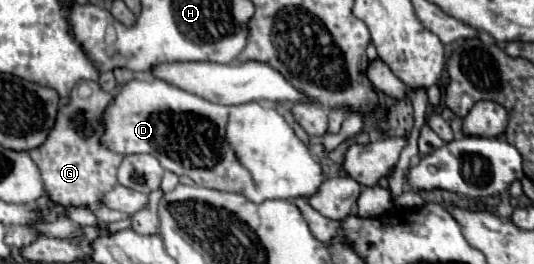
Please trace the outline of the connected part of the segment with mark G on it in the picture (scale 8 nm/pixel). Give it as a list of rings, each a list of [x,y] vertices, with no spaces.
[[[82,80],[72,90],[70,102],[60,108],[56,124],[54,124],[52,132],[48,134],[44,148],[36,148],[36,152],[30,152],[32,160],[36,160],[36,166],[40,168],[44,186],[48,188],[50,198],[54,202],[76,204],[76,206],[90,204],[90,210],[102,222],[118,222],[118,220],[128,218],[128,214],[124,214],[124,212],[116,212],[116,210],[98,206],[98,198],[118,184],[116,170],[122,160],[120,154],[100,146],[102,112],[110,100],[112,100],[112,96],[102,92],[98,82]]]

